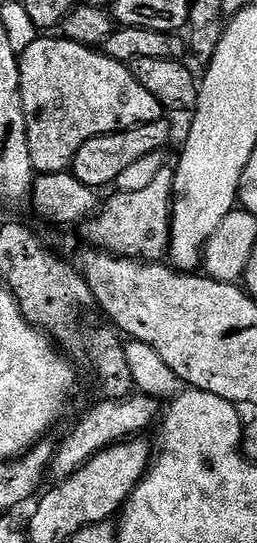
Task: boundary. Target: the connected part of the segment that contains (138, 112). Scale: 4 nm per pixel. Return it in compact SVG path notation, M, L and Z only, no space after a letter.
M38 37L24 51L19 52L20 92L22 105L26 113L26 129L30 141L33 172L54 174L68 171L74 157L86 141L99 135L108 135L111 131L128 131L144 123L153 123L165 118L164 107L158 97L152 96L134 77L131 66L114 61L103 50L78 45L63 37L44 39Z

